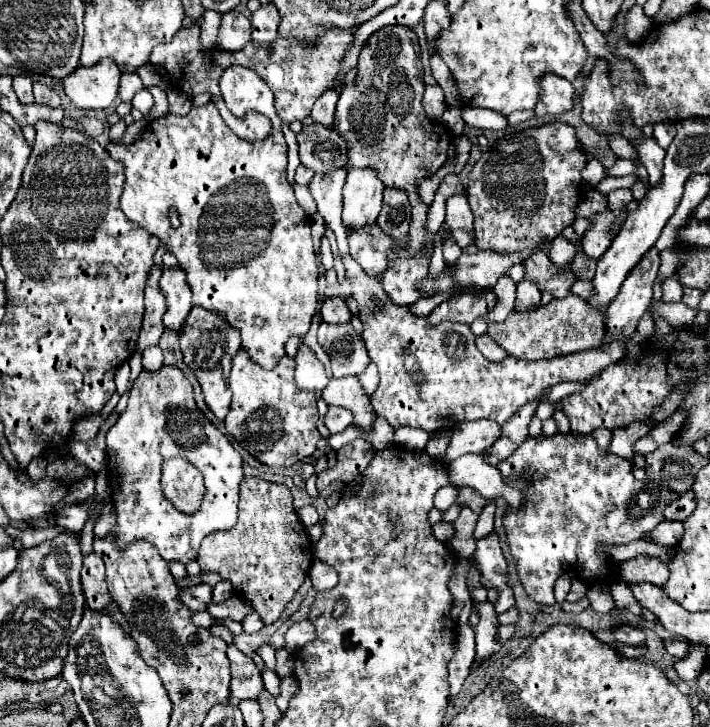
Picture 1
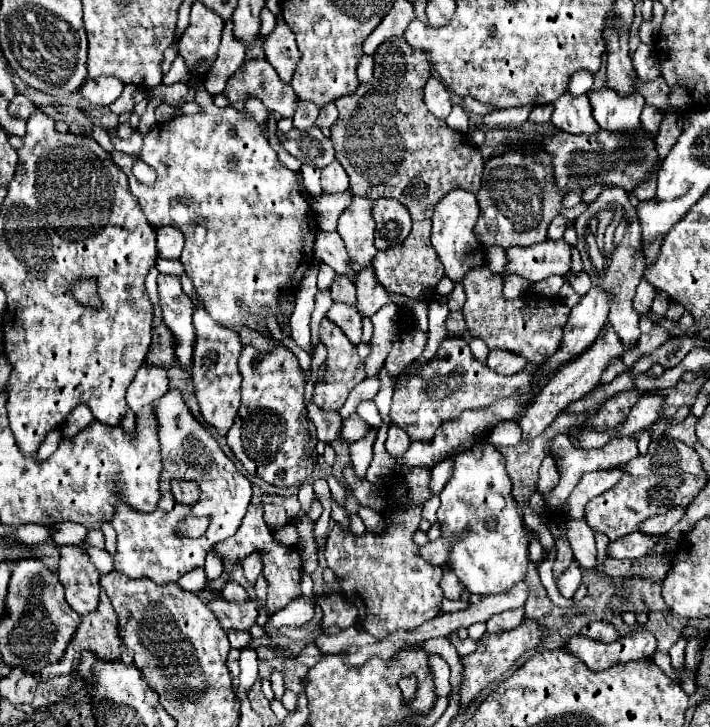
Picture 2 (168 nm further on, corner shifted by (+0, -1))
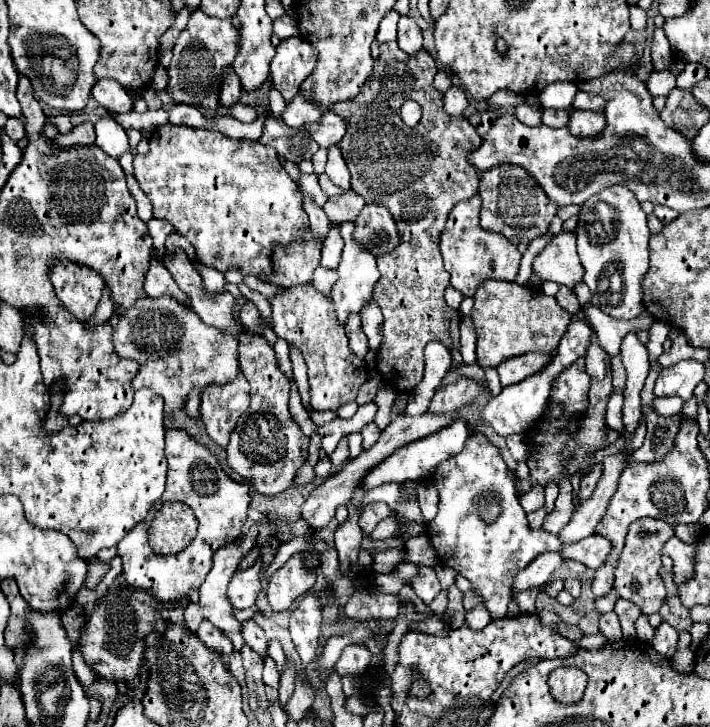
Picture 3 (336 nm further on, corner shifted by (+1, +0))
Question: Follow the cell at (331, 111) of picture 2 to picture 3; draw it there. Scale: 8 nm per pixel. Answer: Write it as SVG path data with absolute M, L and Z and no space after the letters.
M326 111L320 121L308 123L306 131L310 131L312 139L318 143L322 149L330 149L332 145L338 145L346 133L346 121L336 115L334 111Z

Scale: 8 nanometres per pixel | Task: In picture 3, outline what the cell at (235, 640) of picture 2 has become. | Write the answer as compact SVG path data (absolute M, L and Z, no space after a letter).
M269 655L263 658L263 661L264 670L262 675L264 683L278 690L280 675L277 671L275 661Z

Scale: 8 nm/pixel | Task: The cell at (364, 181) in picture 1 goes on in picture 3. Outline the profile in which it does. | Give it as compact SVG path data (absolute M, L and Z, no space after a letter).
M342 223L340 225L340 233L342 233L342 239L344 239L344 253L342 253L342 261L338 265L338 281L336 285L332 287L332 301L334 301L334 307L336 307L336 315L338 315L338 323L344 327L346 321L348 321L348 315L350 313L360 313L368 303L370 303L370 297L372 297L372 289L376 285L376 281L380 279L380 271L376 269L376 259L372 253L366 253L364 249L358 249L358 243L352 239L352 231L354 231L354 225L352 223Z

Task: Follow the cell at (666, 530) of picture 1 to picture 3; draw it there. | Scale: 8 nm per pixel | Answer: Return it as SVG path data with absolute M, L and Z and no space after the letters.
M482 433L470 435L464 451L458 453L458 457L454 455L454 457L442 461L442 465L438 465L438 469L434 471L434 475L430 479L438 489L440 503L438 503L438 515L428 525L428 539L432 541L434 549L438 551L440 563L456 569L460 575L464 575L474 585L474 591L484 599L484 605L488 607L488 611L492 613L494 619L506 617L508 603L512 601L512 583L514 583L512 577L516 577L538 555L556 551L564 559L576 559L578 563L586 565L588 569L598 569L604 563L606 555L610 553L610 541L606 541L600 535L590 535L578 543L562 543L558 535L530 529L528 521L526 521L526 511L522 509L522 505L518 503L518 497L516 497L514 475L506 467L500 451Z

